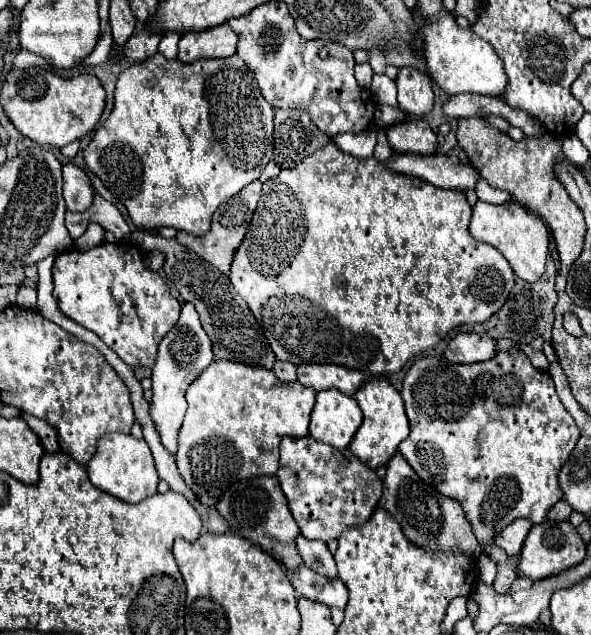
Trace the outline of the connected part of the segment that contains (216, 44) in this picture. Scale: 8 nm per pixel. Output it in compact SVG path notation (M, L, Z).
M228 24L202 32L186 32L178 42L178 60L194 62L200 58L228 58L236 54L238 36Z

